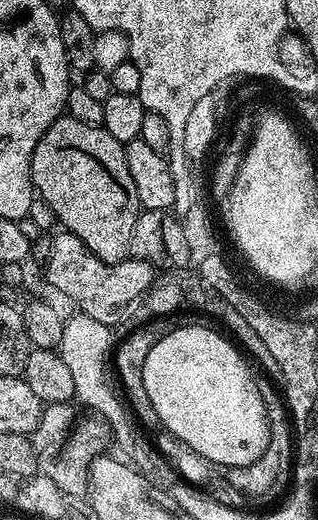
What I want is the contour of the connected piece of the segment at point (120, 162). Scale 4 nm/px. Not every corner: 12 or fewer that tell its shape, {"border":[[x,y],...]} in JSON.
{"border":[[67,113],[35,145],[36,194],[99,261],[143,210],[125,144]]}

